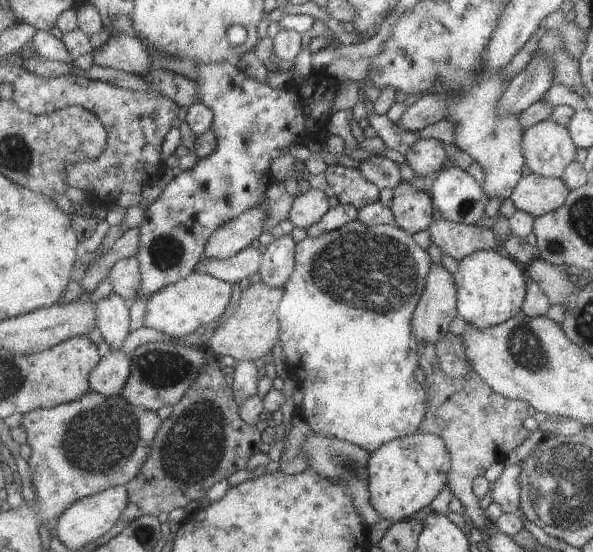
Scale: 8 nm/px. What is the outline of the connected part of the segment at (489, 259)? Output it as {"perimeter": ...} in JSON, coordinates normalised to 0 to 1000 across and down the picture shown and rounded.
{"perimeter":[[[806,455],[772,476],[767,498],[771,569],[789,589],[821,596],[870,572],[887,536],[885,486],[848,455]]]}

